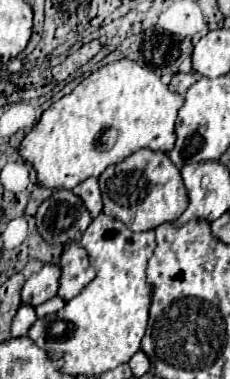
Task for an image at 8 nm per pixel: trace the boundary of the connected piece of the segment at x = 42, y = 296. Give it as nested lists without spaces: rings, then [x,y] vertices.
[[[46,264],[40,272],[32,274],[22,288],[22,304],[30,304],[36,308],[52,296],[56,296],[58,276],[60,268],[56,268],[56,264]]]

